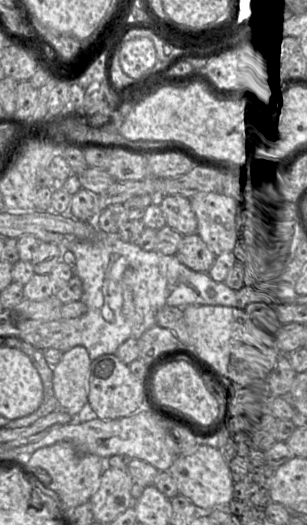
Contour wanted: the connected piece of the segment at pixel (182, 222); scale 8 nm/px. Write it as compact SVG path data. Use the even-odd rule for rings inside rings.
M164 196L157 200L166 220L166 225L180 233L183 237L195 234L197 218L190 199L181 196Z

